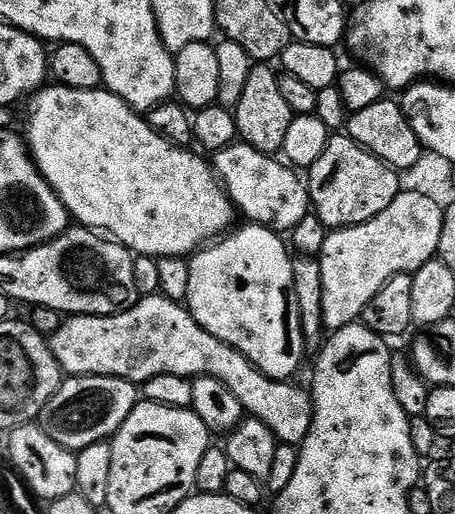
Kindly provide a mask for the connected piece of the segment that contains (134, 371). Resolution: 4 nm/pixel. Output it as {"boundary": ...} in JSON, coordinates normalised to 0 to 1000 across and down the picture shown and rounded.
{"boundary":[[[354,570],[310,578],[295,599],[266,611],[143,617],[127,646],[112,650],[110,671],[134,722],[149,732],[213,728],[226,735],[273,735],[279,743],[301,747],[314,747],[338,732],[358,728],[400,732],[415,739],[446,733],[488,739],[488,747],[497,747],[497,755],[505,755],[505,763],[523,770],[523,786],[532,786],[538,807],[585,825],[585,833],[602,840],[609,862],[629,868],[657,870],[686,831],[686,770],[670,753],[666,759],[664,753],[648,751],[648,741],[585,732],[549,698],[532,693],[532,685],[462,654],[462,646],[453,646],[453,638],[444,638],[444,630],[426,623],[411,593],[378,588]]]}

